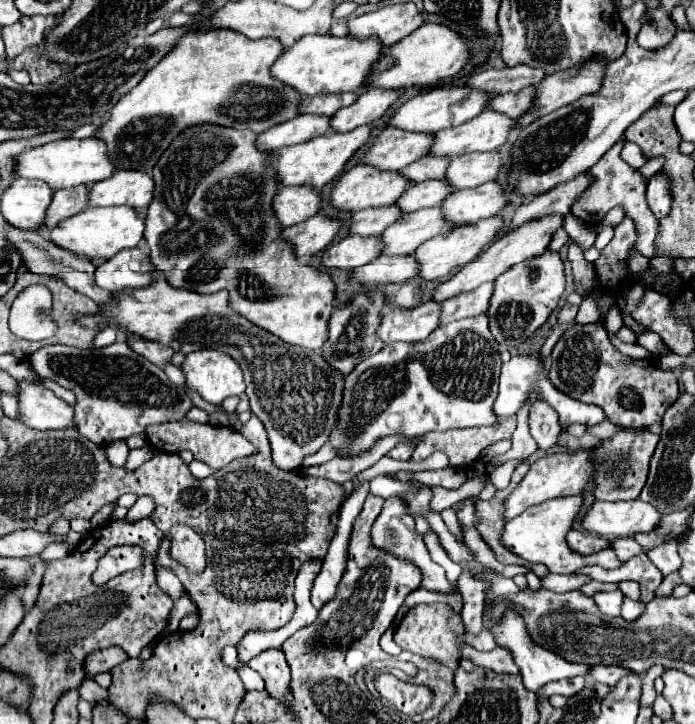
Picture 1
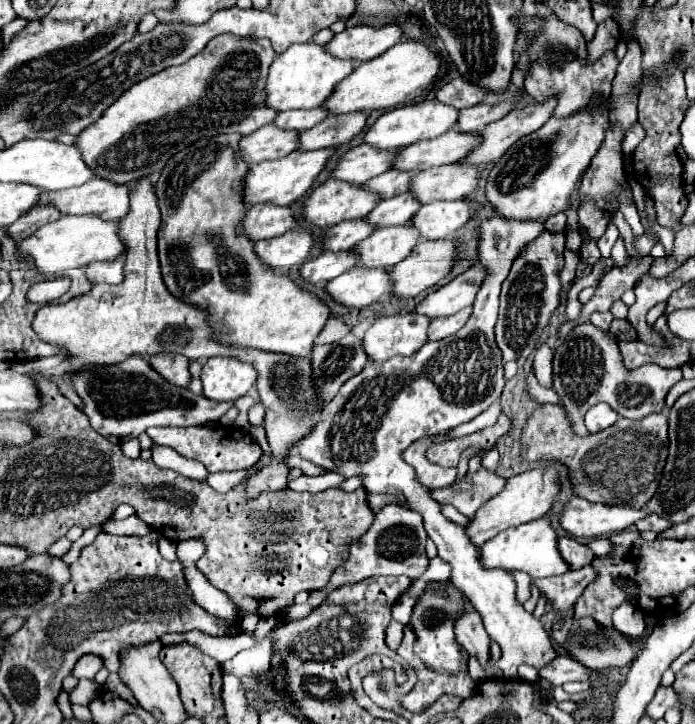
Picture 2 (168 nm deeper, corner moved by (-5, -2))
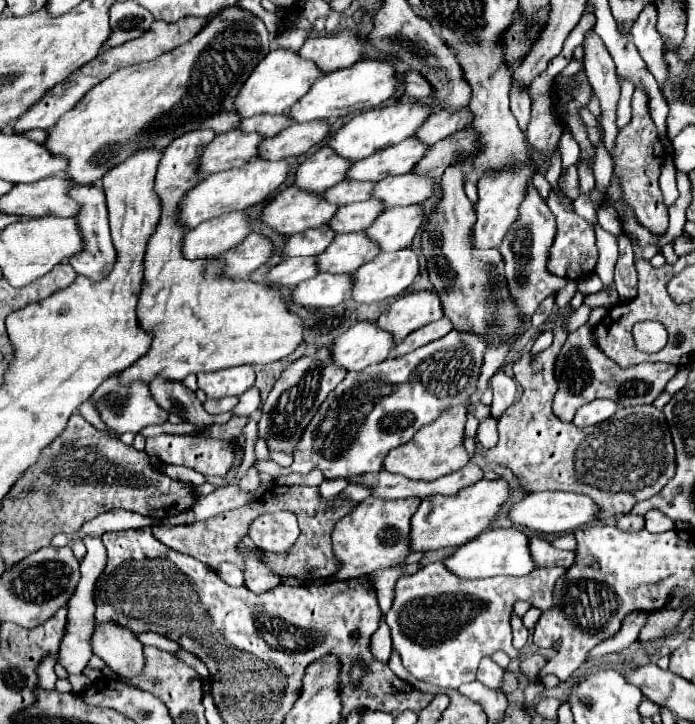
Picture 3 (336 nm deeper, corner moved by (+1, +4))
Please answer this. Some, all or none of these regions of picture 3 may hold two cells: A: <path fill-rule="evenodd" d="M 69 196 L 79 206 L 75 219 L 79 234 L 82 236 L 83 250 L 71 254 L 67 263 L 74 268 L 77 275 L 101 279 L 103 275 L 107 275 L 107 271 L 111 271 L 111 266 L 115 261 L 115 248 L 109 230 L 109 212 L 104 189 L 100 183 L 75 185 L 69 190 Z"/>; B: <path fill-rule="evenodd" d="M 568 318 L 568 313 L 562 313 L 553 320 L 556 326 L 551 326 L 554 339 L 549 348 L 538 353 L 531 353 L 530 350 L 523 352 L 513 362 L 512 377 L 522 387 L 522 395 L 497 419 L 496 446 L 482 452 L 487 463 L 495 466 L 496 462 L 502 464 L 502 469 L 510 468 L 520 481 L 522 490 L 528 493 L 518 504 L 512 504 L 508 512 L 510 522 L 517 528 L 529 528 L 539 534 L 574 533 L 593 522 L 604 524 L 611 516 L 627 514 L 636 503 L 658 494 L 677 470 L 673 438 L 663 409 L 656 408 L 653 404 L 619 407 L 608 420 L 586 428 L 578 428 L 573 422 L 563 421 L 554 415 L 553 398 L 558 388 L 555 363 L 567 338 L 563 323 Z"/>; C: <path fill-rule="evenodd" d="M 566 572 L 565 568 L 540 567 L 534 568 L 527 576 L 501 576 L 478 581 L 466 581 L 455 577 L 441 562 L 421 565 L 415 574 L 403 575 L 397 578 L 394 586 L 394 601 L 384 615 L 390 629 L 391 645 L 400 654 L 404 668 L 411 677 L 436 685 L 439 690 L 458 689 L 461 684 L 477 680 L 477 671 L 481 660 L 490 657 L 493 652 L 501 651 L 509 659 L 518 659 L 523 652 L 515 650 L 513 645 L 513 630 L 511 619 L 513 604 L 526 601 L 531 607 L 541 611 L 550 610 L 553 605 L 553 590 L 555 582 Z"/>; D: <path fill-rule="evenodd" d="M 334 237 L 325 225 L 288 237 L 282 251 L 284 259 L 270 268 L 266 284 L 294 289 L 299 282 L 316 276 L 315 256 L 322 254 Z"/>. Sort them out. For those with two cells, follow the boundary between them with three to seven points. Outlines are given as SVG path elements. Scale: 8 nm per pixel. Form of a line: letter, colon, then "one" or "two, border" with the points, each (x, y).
A: one
B: two, border (528, 493), (544, 490), (564, 490), (581, 493), (589, 497), (598, 509), (596, 521)
C: one
D: two, border (284, 257), (305, 255), (312, 255), (314, 257)

